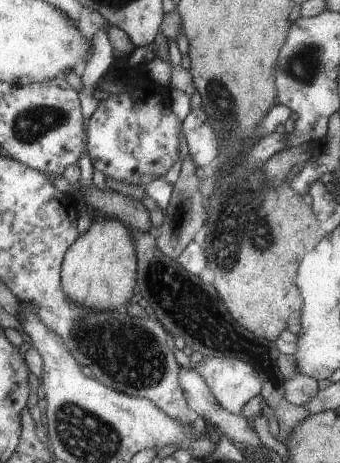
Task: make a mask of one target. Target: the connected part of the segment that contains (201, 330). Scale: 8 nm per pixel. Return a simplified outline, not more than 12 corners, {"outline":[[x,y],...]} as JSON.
{"outline":[[133,230],[137,291],[202,357],[254,365],[285,443],[309,413],[281,395],[274,342],[231,317],[212,284]]}

